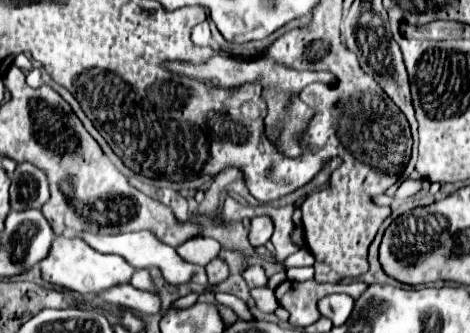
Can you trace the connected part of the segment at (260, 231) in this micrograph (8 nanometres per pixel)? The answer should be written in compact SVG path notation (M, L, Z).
M262 216L262 218L254 218L252 220L252 228L248 232L248 240L250 244L256 248L256 246L264 246L272 236L272 222L270 218Z

